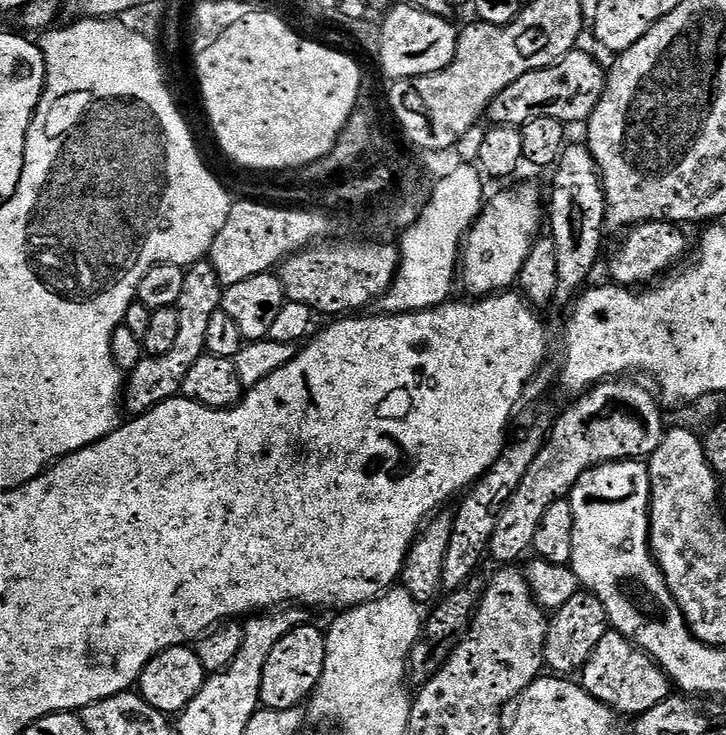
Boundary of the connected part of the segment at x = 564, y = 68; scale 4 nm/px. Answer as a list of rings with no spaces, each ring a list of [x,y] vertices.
[[[577,46],[556,64],[534,70],[530,74],[522,74],[518,82],[510,82],[510,86],[506,86],[506,90],[502,90],[502,94],[490,102],[486,113],[486,120],[489,120],[487,123],[520,129],[523,124],[530,122],[530,118],[558,118],[566,126],[587,122],[604,93],[606,68],[582,49]]]

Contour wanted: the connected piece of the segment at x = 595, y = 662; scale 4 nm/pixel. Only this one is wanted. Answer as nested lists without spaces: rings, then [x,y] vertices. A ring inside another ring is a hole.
[[[610,630],[602,642],[594,646],[594,654],[590,654],[582,669],[582,683],[595,700],[617,713],[625,712],[628,718],[641,716],[646,710],[654,710],[654,706],[658,706],[658,702],[669,696],[674,688],[672,681],[651,656],[641,652],[615,630]]]

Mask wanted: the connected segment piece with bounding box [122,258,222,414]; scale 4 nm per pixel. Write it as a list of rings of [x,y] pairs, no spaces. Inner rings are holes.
[[[205,258],[187,265],[182,294],[175,307],[178,310],[178,339],[174,341],[174,350],[164,356],[148,356],[127,373],[122,389],[122,404],[127,411],[129,408],[129,413],[149,412],[154,406],[181,395],[186,374],[190,374],[190,366],[194,366],[194,362],[205,355],[206,330],[210,326],[210,318],[220,311],[221,291],[222,285],[211,259]]]

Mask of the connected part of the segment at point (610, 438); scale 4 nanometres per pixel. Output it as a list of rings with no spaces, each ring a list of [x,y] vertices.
[[[609,378],[589,388],[587,392],[577,395],[573,399],[576,401],[557,420],[555,417],[538,458],[534,458],[530,470],[526,470],[526,474],[522,478],[518,490],[512,495],[509,504],[505,504],[503,508],[499,509],[494,538],[488,547],[488,556],[496,559],[497,565],[515,565],[520,562],[516,560],[520,560],[524,555],[528,556],[532,552],[534,533],[538,530],[538,522],[542,522],[542,514],[546,514],[546,510],[550,510],[550,506],[554,506],[554,502],[571,497],[573,486],[578,482],[578,478],[582,478],[582,474],[586,474],[586,470],[599,464],[609,464],[615,460],[643,461],[652,456],[654,450],[658,450],[666,431],[666,423],[664,424],[663,418],[660,417],[661,405],[655,395],[652,397],[642,385],[635,384],[632,380],[635,379]]]

